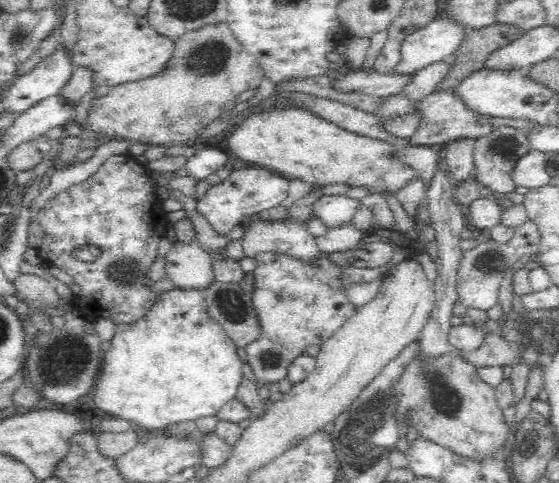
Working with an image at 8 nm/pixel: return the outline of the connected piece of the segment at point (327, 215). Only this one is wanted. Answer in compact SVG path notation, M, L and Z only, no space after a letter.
M345 195L321 196L312 204L312 216L327 228L350 224L359 202Z

